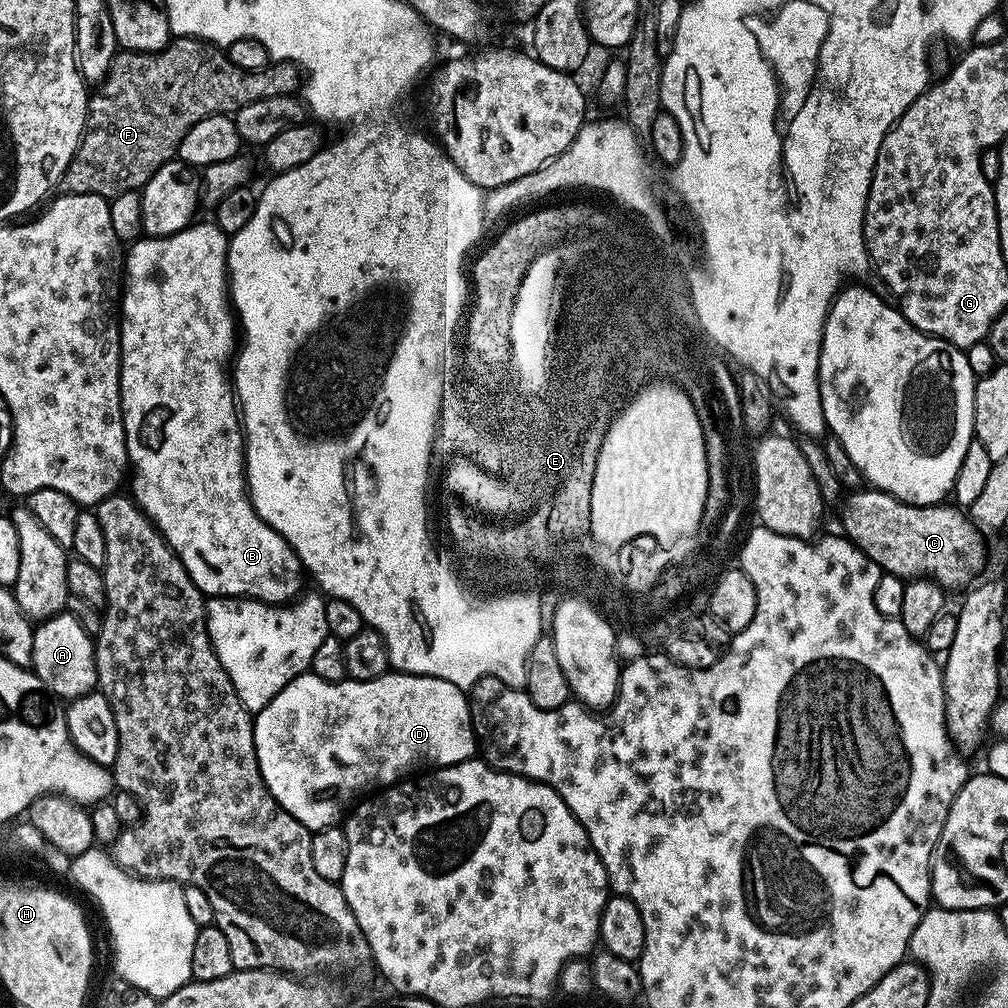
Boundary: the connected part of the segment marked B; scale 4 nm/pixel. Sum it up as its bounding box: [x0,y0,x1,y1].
[118,222,302,604]

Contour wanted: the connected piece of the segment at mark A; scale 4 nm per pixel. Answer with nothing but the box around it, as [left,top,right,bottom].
[30,610,97,702]

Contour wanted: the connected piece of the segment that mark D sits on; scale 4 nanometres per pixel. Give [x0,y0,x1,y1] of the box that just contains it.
[252,670,478,830]

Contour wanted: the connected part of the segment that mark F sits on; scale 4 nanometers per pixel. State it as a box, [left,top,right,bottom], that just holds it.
[63,38,301,198]

